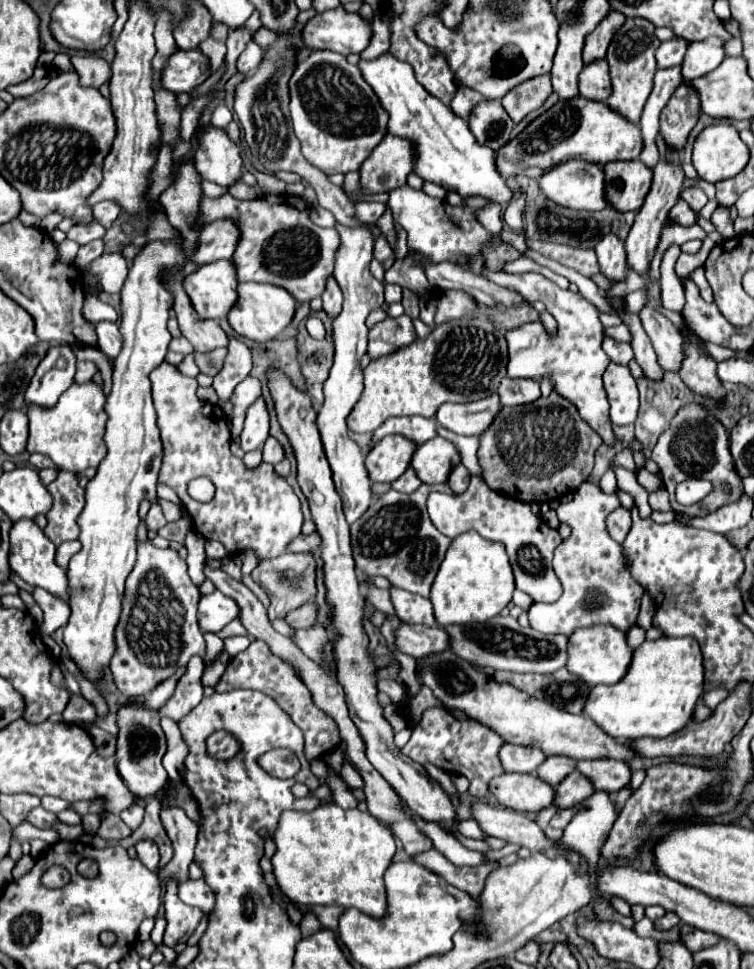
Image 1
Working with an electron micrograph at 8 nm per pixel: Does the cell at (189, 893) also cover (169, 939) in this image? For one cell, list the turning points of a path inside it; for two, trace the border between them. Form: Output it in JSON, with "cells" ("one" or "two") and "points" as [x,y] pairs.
{"cells":"two","points":[[178,884],[178,897],[180,897],[180,899],[186,905],[190,905],[190,907],[200,909],[200,911],[202,911],[203,913],[203,916]]}

